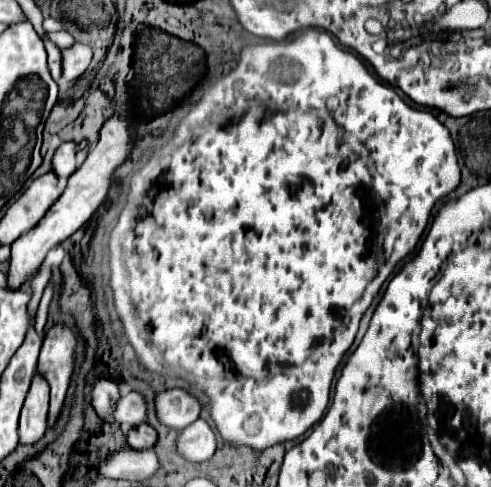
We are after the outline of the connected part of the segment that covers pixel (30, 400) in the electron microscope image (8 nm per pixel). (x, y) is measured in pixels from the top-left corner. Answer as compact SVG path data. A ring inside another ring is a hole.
M35 374L35 380L31 382L31 390L25 398L25 404L21 410L21 422L19 422L19 442L23 446L33 446L45 436L45 432L47 432L47 410L49 410L49 386L41 378L37 378L37 374Z

